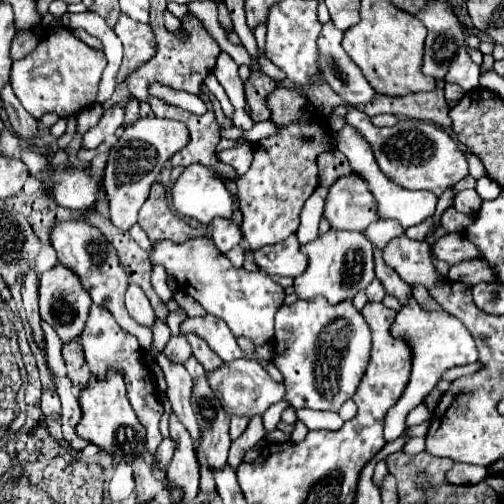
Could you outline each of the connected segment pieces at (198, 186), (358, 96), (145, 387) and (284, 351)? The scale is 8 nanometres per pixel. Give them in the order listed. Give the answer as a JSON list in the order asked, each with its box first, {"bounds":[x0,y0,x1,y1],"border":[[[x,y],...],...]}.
[{"bounds":[172,165,234,225],"border":[[[190,165],[190,167],[186,167],[186,171],[178,177],[178,181],[172,187],[172,201],[174,201],[174,207],[176,207],[176,211],[180,215],[194,217],[202,225],[210,225],[214,217],[230,219],[232,213],[234,213],[234,201],[230,197],[228,189],[224,187],[220,175],[216,173],[216,169],[206,167],[206,165]]]},{"bounds":[318,21,376,103],"border":[[[328,21],[318,35],[318,67],[322,71],[322,79],[346,103],[368,103],[376,93],[342,49],[342,35],[344,33],[338,31],[332,21]]]},{"bounds":[80,305,164,467],"border":[[[92,305],[90,307],[90,315],[88,315],[88,321],[86,321],[86,327],[84,327],[80,339],[82,339],[86,363],[88,363],[88,367],[90,367],[90,371],[92,371],[94,377],[100,377],[102,379],[106,375],[106,369],[108,367],[114,367],[114,369],[122,371],[122,375],[126,379],[126,389],[128,389],[130,405],[136,411],[140,423],[146,427],[146,451],[148,451],[148,457],[150,457],[148,461],[150,461],[152,467],[158,467],[156,447],[162,441],[158,423],[160,423],[160,417],[162,417],[164,409],[162,409],[162,403],[160,403],[160,397],[158,397],[158,391],[156,391],[152,373],[142,363],[144,359],[142,359],[142,349],[138,345],[138,339],[134,335],[130,335],[128,331],[124,331],[116,323],[116,319],[110,315],[110,311],[106,311],[104,307],[98,307],[98,305]]]},{"bounds":[272,297,370,411],"border":[[[322,297],[300,299],[292,305],[282,305],[276,313],[272,361],[284,377],[286,399],[296,409],[338,411],[344,401],[354,397],[368,367],[370,347],[370,327],[352,301],[330,305]]]}]

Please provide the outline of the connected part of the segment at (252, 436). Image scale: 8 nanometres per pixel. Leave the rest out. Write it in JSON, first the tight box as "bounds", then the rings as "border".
{"bounds":[228,415,266,469],"border":[[[262,415],[250,417],[250,423],[248,423],[246,431],[244,431],[244,433],[232,443],[232,447],[230,447],[228,463],[236,469],[236,467],[242,463],[242,455],[244,455],[250,447],[254,447],[260,439],[264,439],[264,435],[266,435],[266,431],[264,431],[264,423],[262,423]]]}

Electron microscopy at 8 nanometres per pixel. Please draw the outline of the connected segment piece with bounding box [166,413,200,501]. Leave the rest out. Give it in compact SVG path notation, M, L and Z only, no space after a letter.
M172 413L170 417L170 437L174 437L176 451L172 457L172 465L168 465L168 479L172 485L184 489L184 499L190 501L198 495L200 485L200 465L194 451L194 441L180 419Z

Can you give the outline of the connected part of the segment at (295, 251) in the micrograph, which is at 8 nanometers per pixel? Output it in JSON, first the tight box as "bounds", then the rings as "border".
{"bounds":[254,235,308,277],"border":[[[296,235],[254,251],[254,261],[270,277],[298,277],[308,267],[308,259],[300,251]]]}

